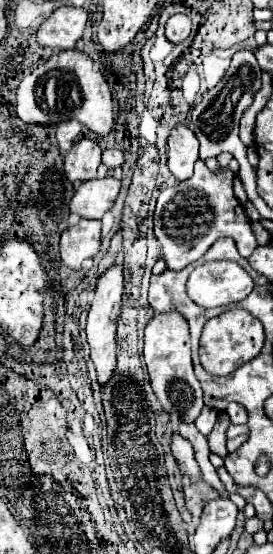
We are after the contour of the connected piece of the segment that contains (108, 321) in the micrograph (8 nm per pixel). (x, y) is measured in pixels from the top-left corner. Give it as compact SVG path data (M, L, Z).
M122 265L110 267L96 285L96 295L88 313L88 323L86 323L86 339L90 345L90 359L96 367L98 373L98 383L102 387L108 385L116 371L116 319L120 315L120 301L122 301L122 289L124 289L124 277L122 277Z

